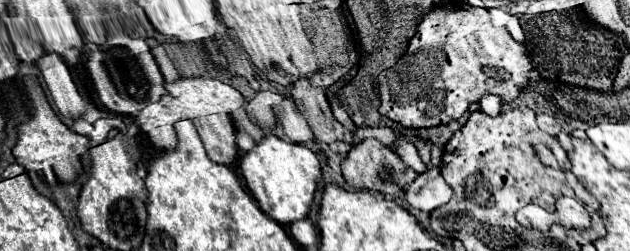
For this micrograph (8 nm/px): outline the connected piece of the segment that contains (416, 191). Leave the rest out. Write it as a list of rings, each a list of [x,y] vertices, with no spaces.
[[[434,166],[416,176],[416,180],[406,190],[406,200],[424,212],[432,212],[444,206],[452,198],[452,188],[440,174],[440,168]]]

